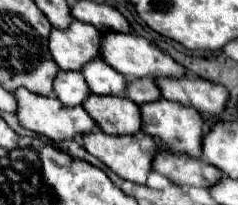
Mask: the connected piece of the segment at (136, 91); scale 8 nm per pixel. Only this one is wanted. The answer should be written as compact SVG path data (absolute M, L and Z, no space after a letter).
M150 78L130 80L128 88L126 88L126 98L134 100L136 104L144 104L144 102L158 100L160 98L160 90L156 88L154 80L150 80Z

